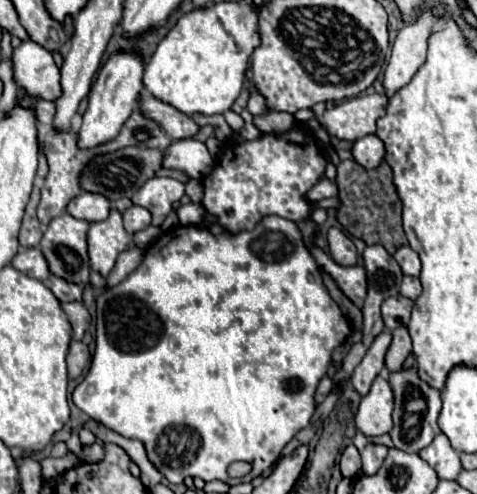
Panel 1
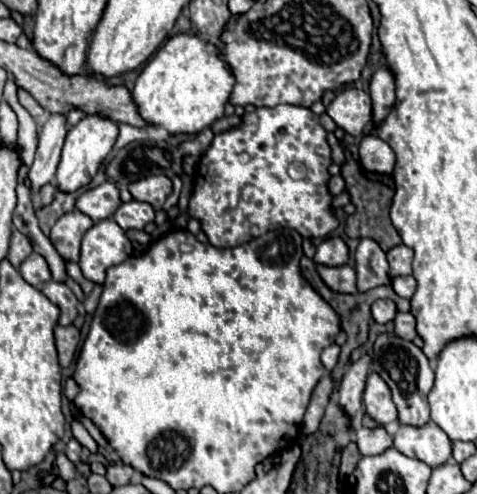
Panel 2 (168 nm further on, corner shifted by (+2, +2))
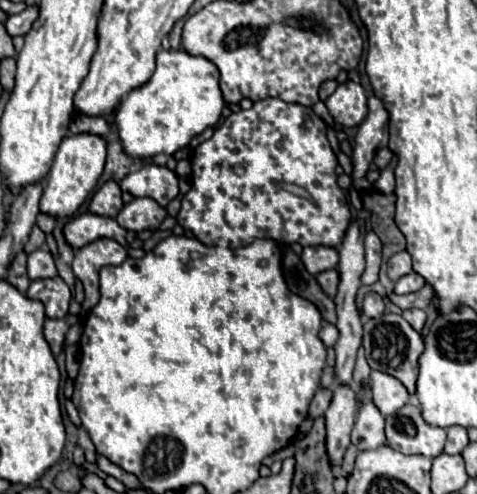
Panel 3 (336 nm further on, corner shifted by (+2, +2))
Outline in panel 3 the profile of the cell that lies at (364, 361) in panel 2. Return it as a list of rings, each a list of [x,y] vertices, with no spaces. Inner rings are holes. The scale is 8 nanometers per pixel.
[[[335,387],[329,409],[325,411],[327,425],[327,455],[331,467],[337,469],[343,461],[345,449],[349,445],[349,435],[357,415],[357,399],[349,387]]]

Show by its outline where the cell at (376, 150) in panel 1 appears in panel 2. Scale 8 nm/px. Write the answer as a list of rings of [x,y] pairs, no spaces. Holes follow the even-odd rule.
[[[365,135],[361,139],[359,159],[367,171],[375,171],[375,173],[391,173],[395,165],[393,149],[383,139],[373,135]]]

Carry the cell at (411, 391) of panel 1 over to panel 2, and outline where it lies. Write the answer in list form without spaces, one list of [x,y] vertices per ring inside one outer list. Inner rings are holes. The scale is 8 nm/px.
[[[391,331],[383,333],[377,337],[373,351],[371,351],[373,365],[371,369],[383,377],[383,381],[391,387],[393,401],[399,411],[399,423],[401,425],[413,425],[413,427],[423,427],[431,421],[429,417],[429,401],[427,395],[433,389],[435,383],[435,373],[429,363],[429,359],[423,355],[419,347],[415,347],[411,341],[397,339]]]

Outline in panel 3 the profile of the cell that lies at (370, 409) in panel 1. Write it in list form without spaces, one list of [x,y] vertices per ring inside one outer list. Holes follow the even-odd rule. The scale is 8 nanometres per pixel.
[[[371,371],[369,379],[371,379],[373,403],[377,403],[383,415],[391,415],[393,411],[399,411],[405,403],[413,401],[405,385],[393,375],[383,373],[383,371]]]

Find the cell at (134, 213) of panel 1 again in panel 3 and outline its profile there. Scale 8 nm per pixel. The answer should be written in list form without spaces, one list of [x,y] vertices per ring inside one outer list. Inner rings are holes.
[[[141,197],[133,199],[119,211],[117,223],[129,231],[143,231],[143,229],[155,231],[165,217],[167,211],[159,203],[155,203],[149,197]]]

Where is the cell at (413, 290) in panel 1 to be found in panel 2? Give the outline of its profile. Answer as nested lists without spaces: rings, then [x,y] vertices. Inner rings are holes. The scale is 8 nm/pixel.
[[[395,277],[393,279],[393,291],[399,295],[399,297],[405,297],[405,299],[411,299],[411,295],[415,293],[417,289],[417,283],[413,277]]]

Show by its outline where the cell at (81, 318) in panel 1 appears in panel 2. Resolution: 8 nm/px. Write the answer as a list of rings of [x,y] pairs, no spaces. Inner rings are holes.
[[[49,281],[49,283],[43,285],[41,291],[47,295],[47,299],[51,303],[55,303],[61,309],[59,323],[63,327],[71,325],[77,319],[77,315],[79,315],[79,311],[77,311],[79,301],[77,301],[77,297],[73,295],[73,291],[65,283],[53,283],[53,281]]]

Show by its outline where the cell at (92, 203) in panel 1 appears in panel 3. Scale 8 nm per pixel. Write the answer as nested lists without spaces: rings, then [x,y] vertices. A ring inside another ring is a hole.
[[[107,181],[103,183],[95,195],[91,197],[89,203],[89,211],[95,215],[105,215],[105,217],[117,217],[117,213],[121,211],[123,201],[121,201],[121,189],[115,181]]]

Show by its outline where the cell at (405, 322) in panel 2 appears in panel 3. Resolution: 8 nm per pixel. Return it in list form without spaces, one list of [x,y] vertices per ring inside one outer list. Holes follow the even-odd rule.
[[[405,309],[405,311],[403,311],[403,317],[405,317],[405,319],[413,325],[413,329],[419,331],[419,333],[421,333],[425,321],[427,321],[427,313],[425,313],[423,309]]]

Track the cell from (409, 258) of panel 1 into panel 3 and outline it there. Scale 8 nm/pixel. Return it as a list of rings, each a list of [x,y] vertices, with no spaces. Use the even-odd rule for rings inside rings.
[[[407,251],[395,253],[389,261],[387,261],[387,275],[391,281],[397,281],[399,277],[407,275],[411,269],[411,255]]]

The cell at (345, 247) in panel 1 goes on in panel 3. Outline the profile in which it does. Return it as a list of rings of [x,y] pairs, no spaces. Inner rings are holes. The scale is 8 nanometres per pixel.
[[[305,247],[301,261],[311,275],[317,275],[327,269],[335,269],[339,263],[339,253],[333,247]]]

